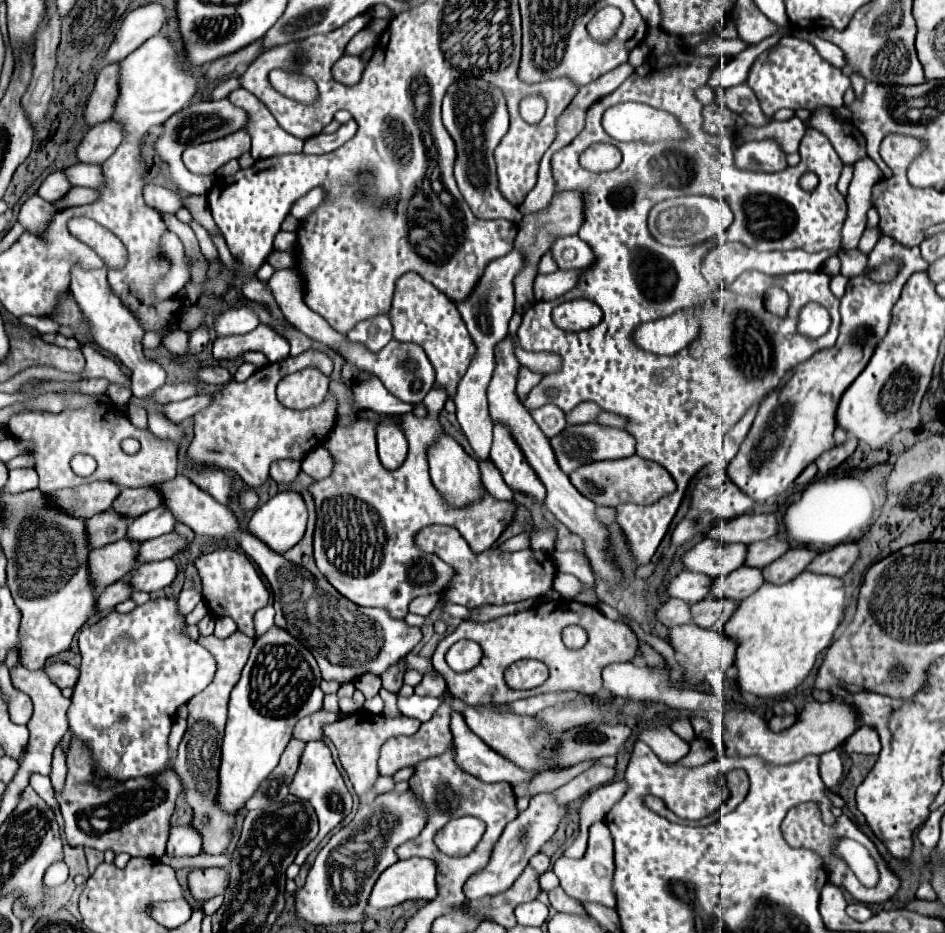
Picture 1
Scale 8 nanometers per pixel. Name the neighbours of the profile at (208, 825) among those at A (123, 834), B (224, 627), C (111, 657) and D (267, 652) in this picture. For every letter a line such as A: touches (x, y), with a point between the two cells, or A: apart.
A: touches (178, 778)
B: touches (225, 637)
C: touches (215, 670)
D: touches (224, 735)

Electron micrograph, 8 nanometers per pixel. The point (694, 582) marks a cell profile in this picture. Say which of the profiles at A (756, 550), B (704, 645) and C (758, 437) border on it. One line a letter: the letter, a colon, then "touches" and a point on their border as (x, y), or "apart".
A: apart
B: apart
C: apart

